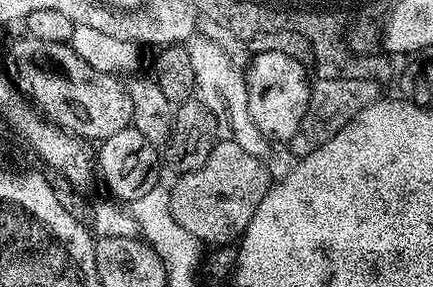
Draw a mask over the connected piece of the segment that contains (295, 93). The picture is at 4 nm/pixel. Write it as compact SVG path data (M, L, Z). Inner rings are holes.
M262 51L253 53L248 70L243 71L250 116L269 140L289 140L300 132L311 96L310 74L305 63L291 53Z

